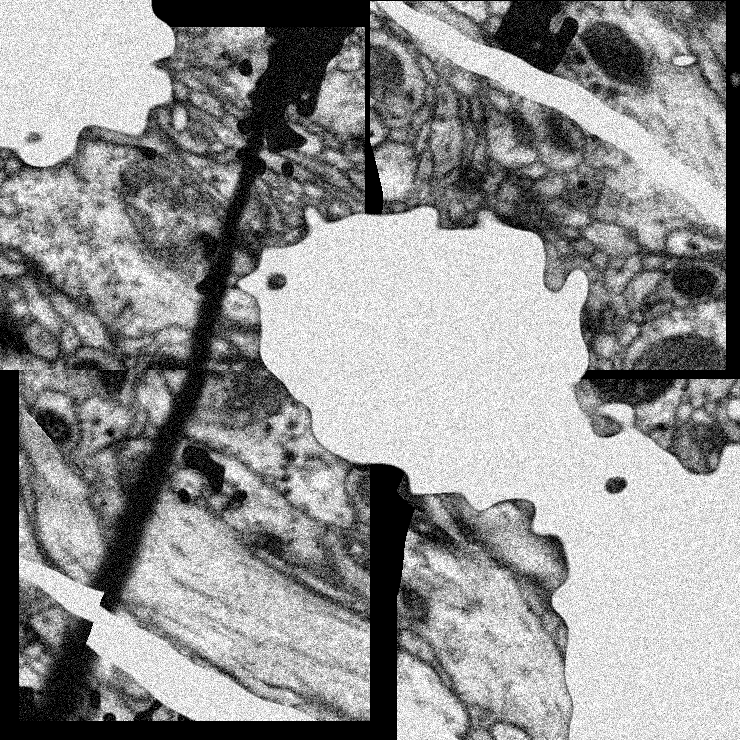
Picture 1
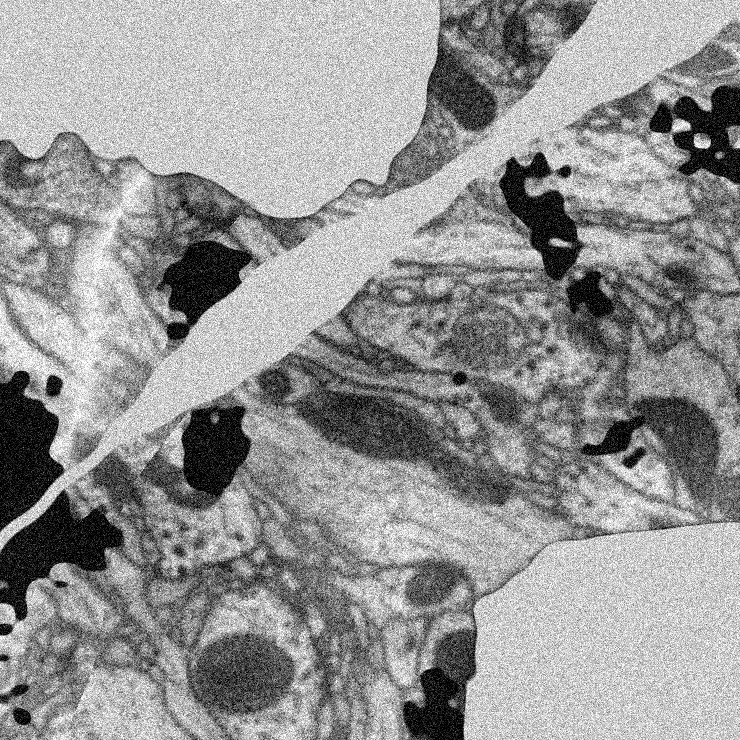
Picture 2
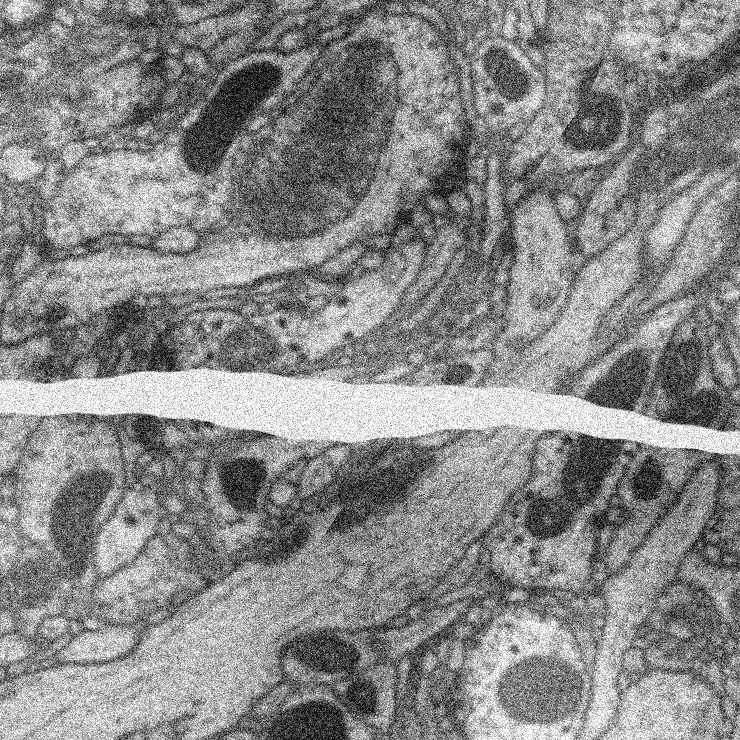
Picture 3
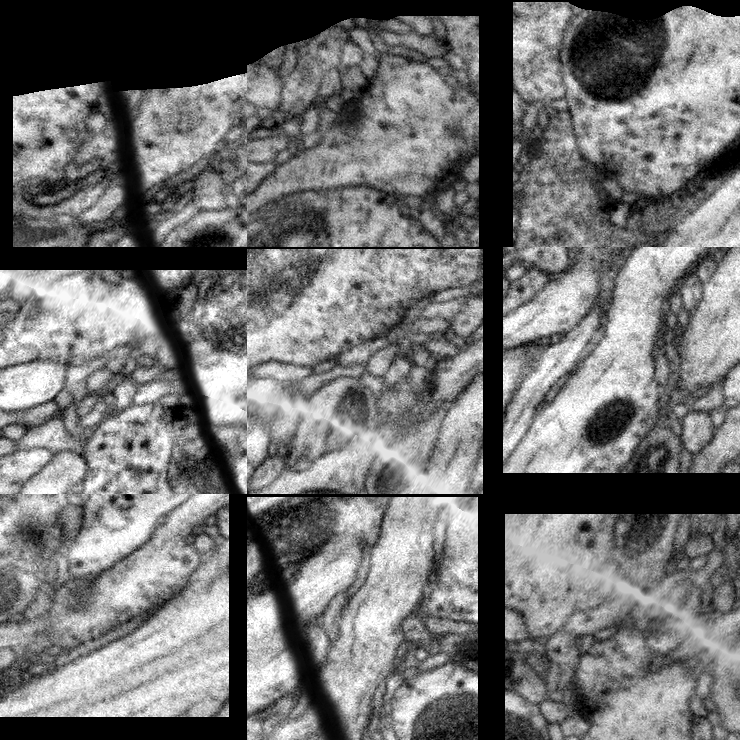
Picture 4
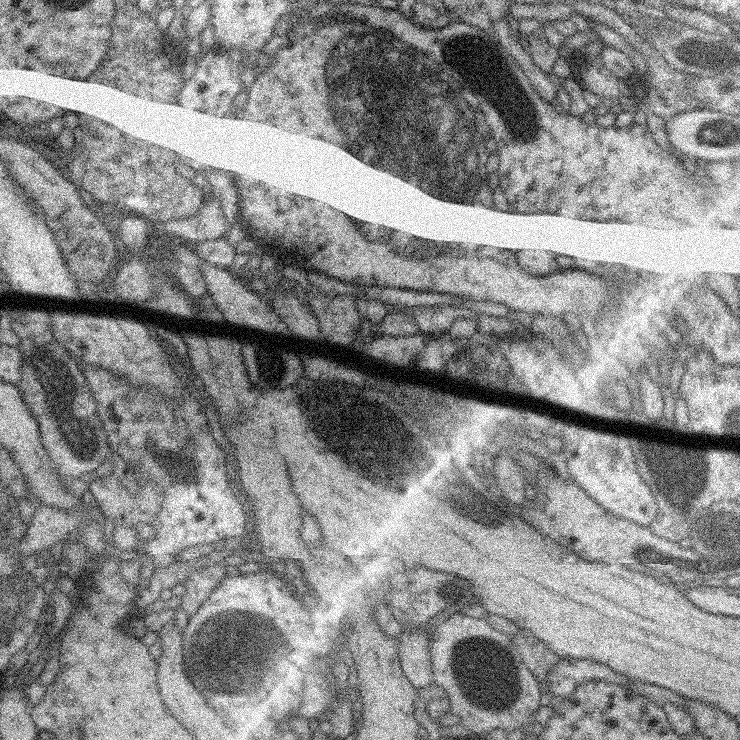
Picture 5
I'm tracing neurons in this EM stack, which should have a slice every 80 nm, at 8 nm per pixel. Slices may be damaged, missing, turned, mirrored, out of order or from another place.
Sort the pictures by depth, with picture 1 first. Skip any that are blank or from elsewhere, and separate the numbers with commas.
1, 4, 5, 2, 3

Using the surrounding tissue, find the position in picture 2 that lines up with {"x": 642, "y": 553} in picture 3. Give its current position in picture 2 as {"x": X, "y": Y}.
{"x": 85, "y": 588}

